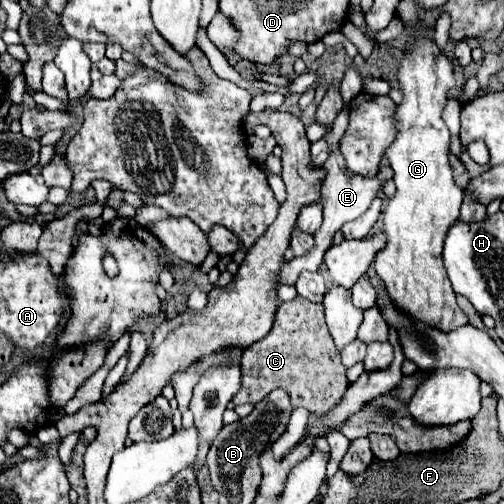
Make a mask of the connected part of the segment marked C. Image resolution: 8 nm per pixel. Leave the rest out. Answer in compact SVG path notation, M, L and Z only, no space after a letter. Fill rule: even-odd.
M301 296L283 302L277 308L271 332L243 352L241 380L243 386L233 398L235 404L257 404L271 390L283 388L289 392L293 408L307 408L317 418L325 418L329 410L341 402L351 382L347 380L347 368L325 326L323 304L313 304Z

